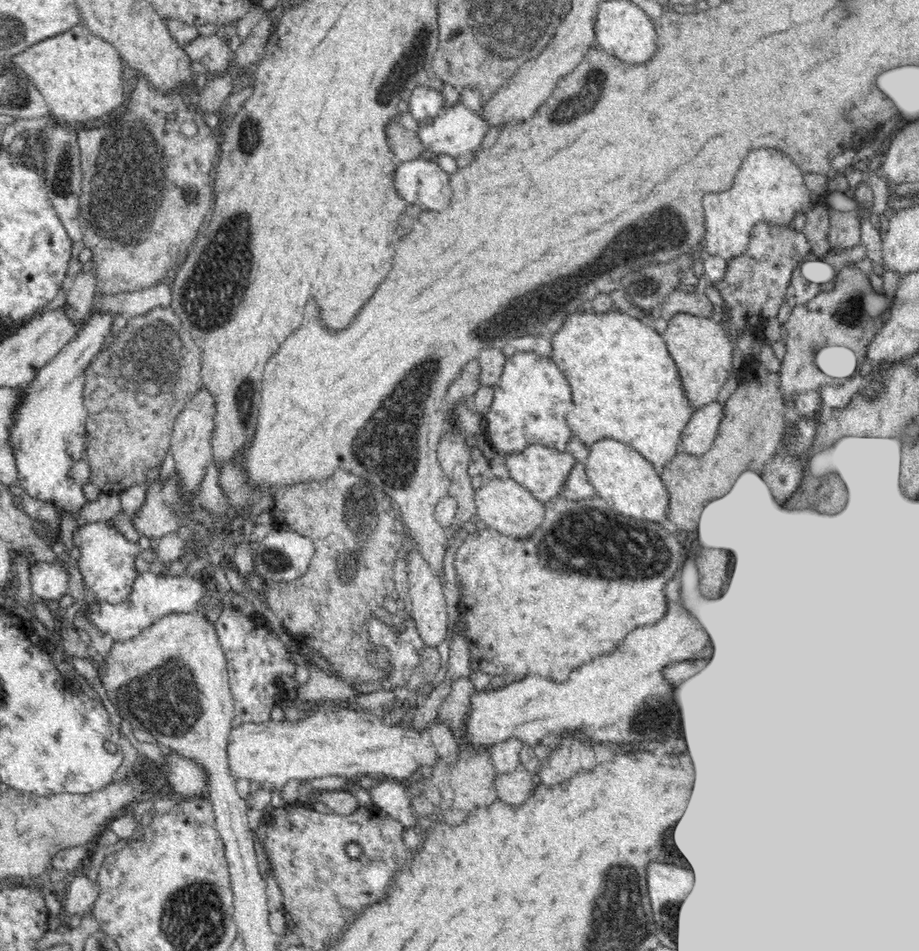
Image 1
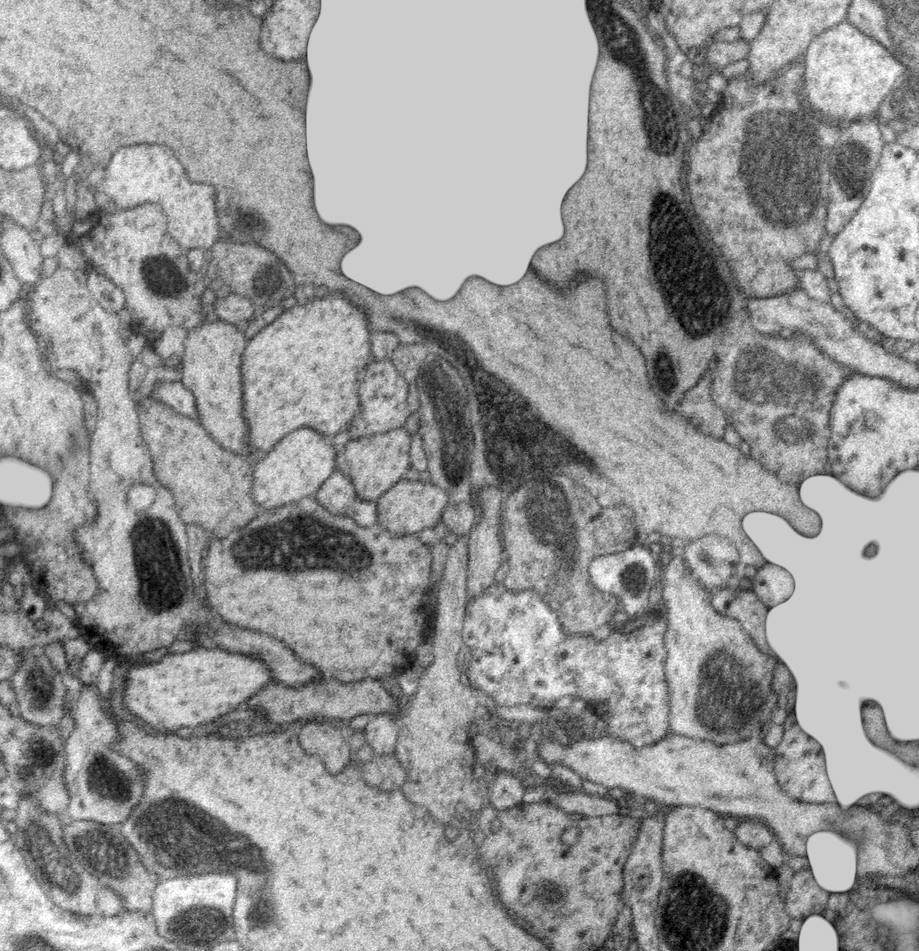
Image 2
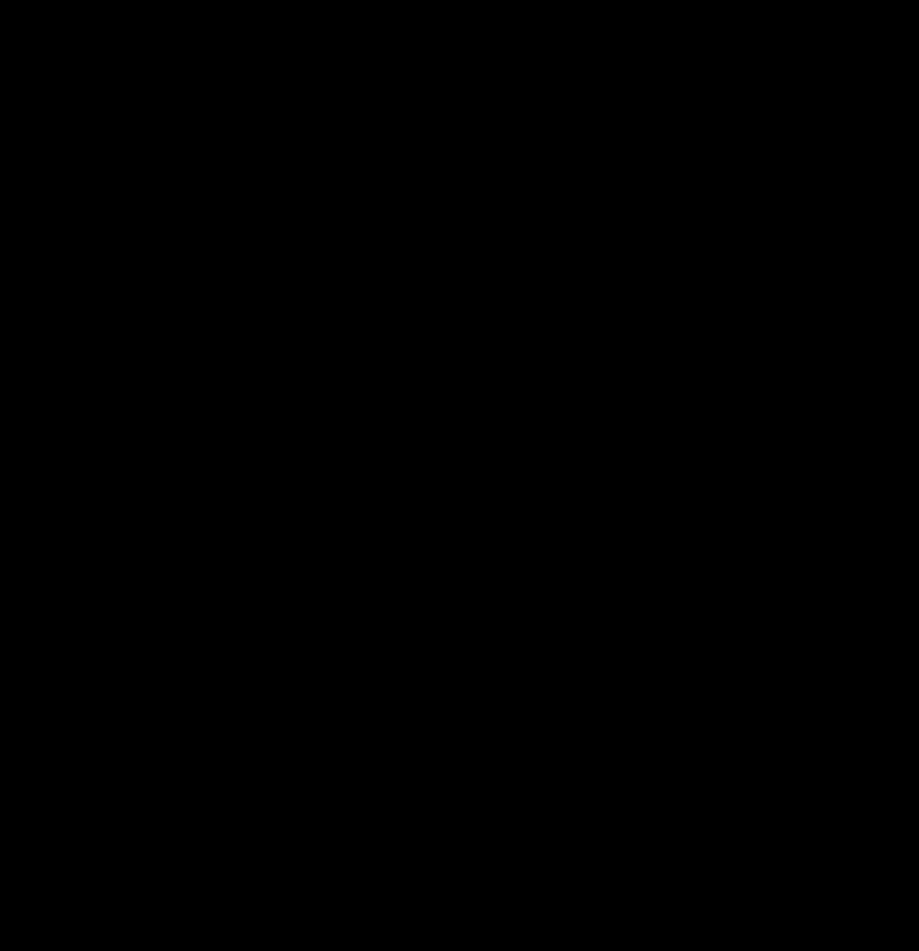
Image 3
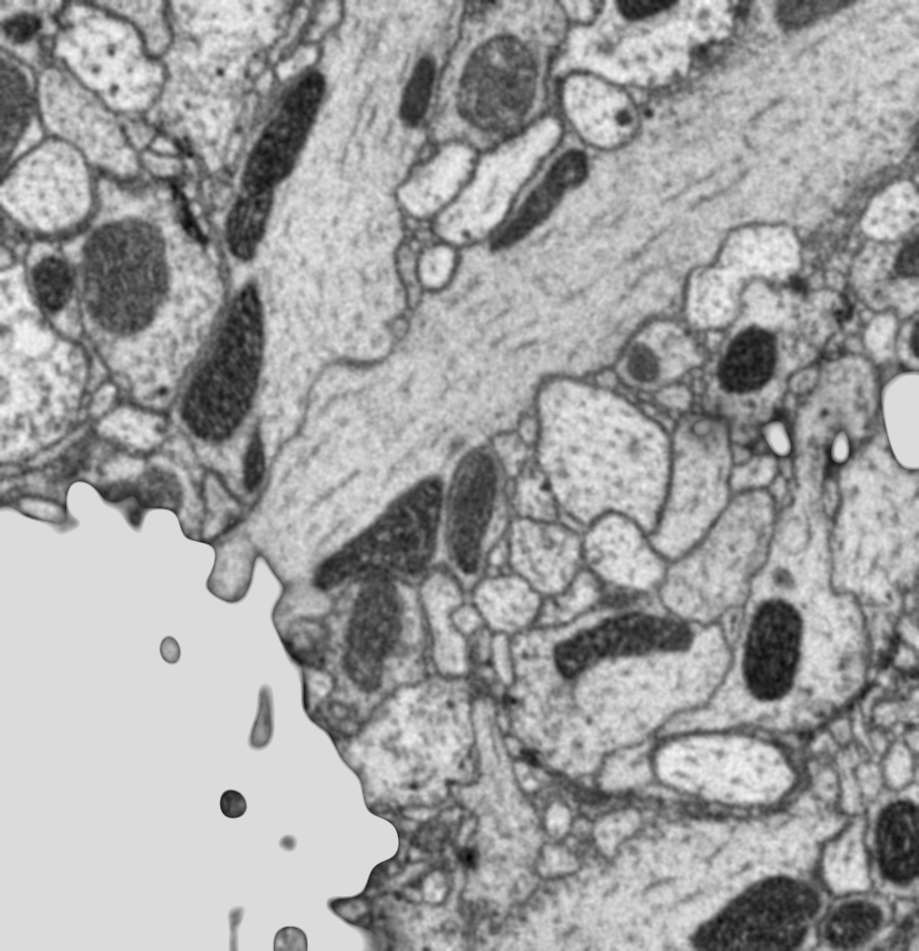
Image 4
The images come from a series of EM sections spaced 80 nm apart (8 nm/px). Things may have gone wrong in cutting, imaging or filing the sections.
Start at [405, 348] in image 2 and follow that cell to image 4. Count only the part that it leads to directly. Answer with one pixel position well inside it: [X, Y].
[509, 447]

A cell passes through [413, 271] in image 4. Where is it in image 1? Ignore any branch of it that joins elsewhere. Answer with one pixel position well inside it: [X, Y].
[404, 144]

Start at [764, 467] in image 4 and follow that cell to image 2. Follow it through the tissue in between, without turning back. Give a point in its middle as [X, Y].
[175, 394]

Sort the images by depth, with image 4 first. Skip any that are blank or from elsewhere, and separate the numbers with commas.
4, 2, 1

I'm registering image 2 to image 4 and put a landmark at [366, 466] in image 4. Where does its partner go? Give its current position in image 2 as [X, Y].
[547, 364]

